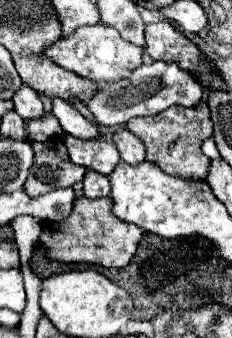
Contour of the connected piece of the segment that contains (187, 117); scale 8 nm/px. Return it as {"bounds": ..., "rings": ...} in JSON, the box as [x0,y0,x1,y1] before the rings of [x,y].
{"bounds":[127,102,213,180],"rings":[[[205,102],[197,108],[167,108],[157,116],[133,118],[127,122],[127,128],[145,144],[145,160],[159,166],[165,174],[181,176],[185,180],[205,180],[211,160],[201,152],[201,142],[213,132],[209,114],[211,112]]]}

